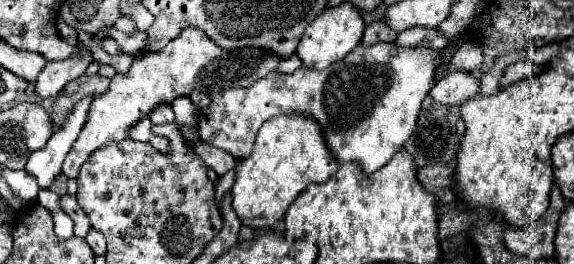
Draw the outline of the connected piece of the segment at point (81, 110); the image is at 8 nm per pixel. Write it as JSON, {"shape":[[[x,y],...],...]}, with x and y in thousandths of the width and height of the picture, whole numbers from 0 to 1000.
{"shape":[[[146,367],[129,405],[129,420],[118,436],[118,458],[105,481],[105,496],[98,496],[84,527],[80,557],[59,572],[49,595],[49,617],[45,617],[42,640],[49,648],[49,663],[63,670],[70,716],[84,716],[94,693],[94,678],[105,663],[108,610],[111,610],[115,580],[122,572],[122,557],[129,549],[129,534],[132,534],[136,504],[143,496],[146,466],[150,466],[157,390],[160,390],[160,367]]]}

